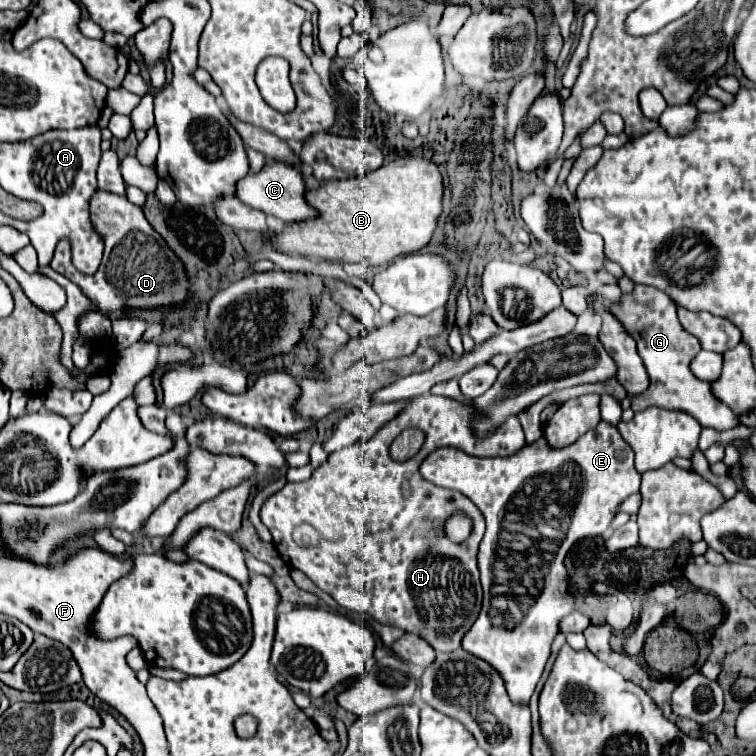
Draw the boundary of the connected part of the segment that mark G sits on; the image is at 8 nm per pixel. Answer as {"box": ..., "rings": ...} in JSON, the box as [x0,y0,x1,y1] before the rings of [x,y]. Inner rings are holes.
{"box":[611,284,739,430],"rings":[[[637,284],[631,294],[623,294],[621,304],[611,304],[617,320],[629,330],[637,342],[639,356],[649,374],[649,390],[631,396],[631,410],[641,412],[647,406],[661,406],[669,410],[683,410],[699,420],[701,426],[711,426],[715,430],[729,430],[739,424],[739,418],[711,396],[711,384],[695,378],[689,370],[689,362],[701,352],[701,342],[683,330],[677,320],[677,304],[659,288]]]}

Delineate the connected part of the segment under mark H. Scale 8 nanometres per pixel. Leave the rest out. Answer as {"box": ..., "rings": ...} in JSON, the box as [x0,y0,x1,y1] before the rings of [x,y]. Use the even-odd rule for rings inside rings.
{"box":[261,396,525,652],"rings":[[[419,396],[415,398],[393,422],[385,424],[369,442],[353,444],[339,452],[333,452],[329,460],[319,466],[313,476],[305,482],[293,484],[287,482],[275,496],[269,496],[261,506],[261,522],[269,528],[275,548],[279,550],[281,558],[287,566],[301,570],[315,586],[325,590],[333,600],[353,612],[369,614],[381,624],[397,626],[405,632],[413,632],[425,638],[435,650],[453,652],[461,646],[461,638],[473,626],[481,610],[481,582],[477,570],[477,548],[485,534],[485,518],[479,508],[467,500],[461,492],[439,488],[423,476],[419,476],[419,464],[423,456],[431,450],[441,446],[455,446],[471,456],[511,456],[525,446],[525,434],[517,418],[507,420],[499,430],[495,430],[487,438],[477,438],[469,424],[475,420],[475,410],[467,408],[451,398],[443,396]],[[405,428],[419,428],[425,432],[425,442],[421,450],[405,460],[397,462],[389,456],[391,442],[405,430]],[[455,508],[463,508],[473,520],[475,530],[465,544],[447,544],[447,536],[443,536],[441,524],[451,516],[449,512]],[[311,526],[319,532],[319,542],[315,546],[305,546],[295,542],[293,528]]]}

